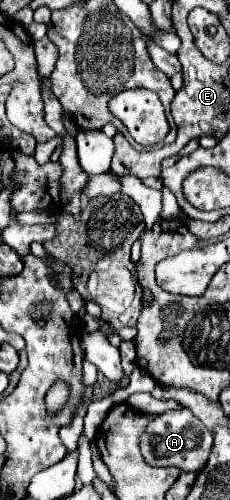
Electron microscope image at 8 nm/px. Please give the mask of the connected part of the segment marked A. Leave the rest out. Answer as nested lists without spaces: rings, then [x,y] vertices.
[[[182,408],[152,418],[146,432],[140,436],[140,448],[144,460],[152,466],[174,466],[182,472],[196,472],[202,470],[208,460],[212,448],[212,434],[188,408]]]

